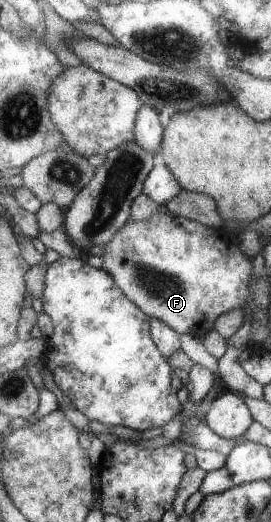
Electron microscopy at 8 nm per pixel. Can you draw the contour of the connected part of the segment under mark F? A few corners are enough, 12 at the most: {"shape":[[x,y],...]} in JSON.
{"shape":[[131,217],[102,269],[144,313],[204,338],[251,296],[238,233]]}

